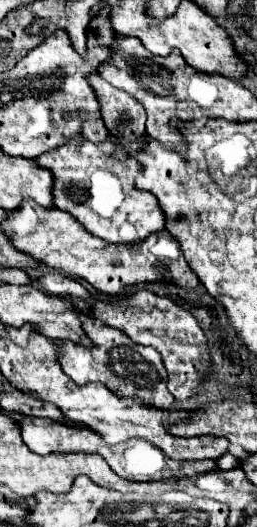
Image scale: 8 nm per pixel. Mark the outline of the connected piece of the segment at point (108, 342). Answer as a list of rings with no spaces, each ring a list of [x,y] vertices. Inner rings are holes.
[[[83,319],[83,331],[91,339],[93,347],[83,347],[71,341],[57,343],[57,361],[61,369],[77,383],[103,383],[117,397],[137,397],[145,401],[145,405],[153,405],[157,409],[171,409],[173,397],[167,391],[167,373],[161,361],[161,355],[153,347],[137,345],[125,337],[119,329],[113,329],[105,323],[95,325],[95,319]]]

